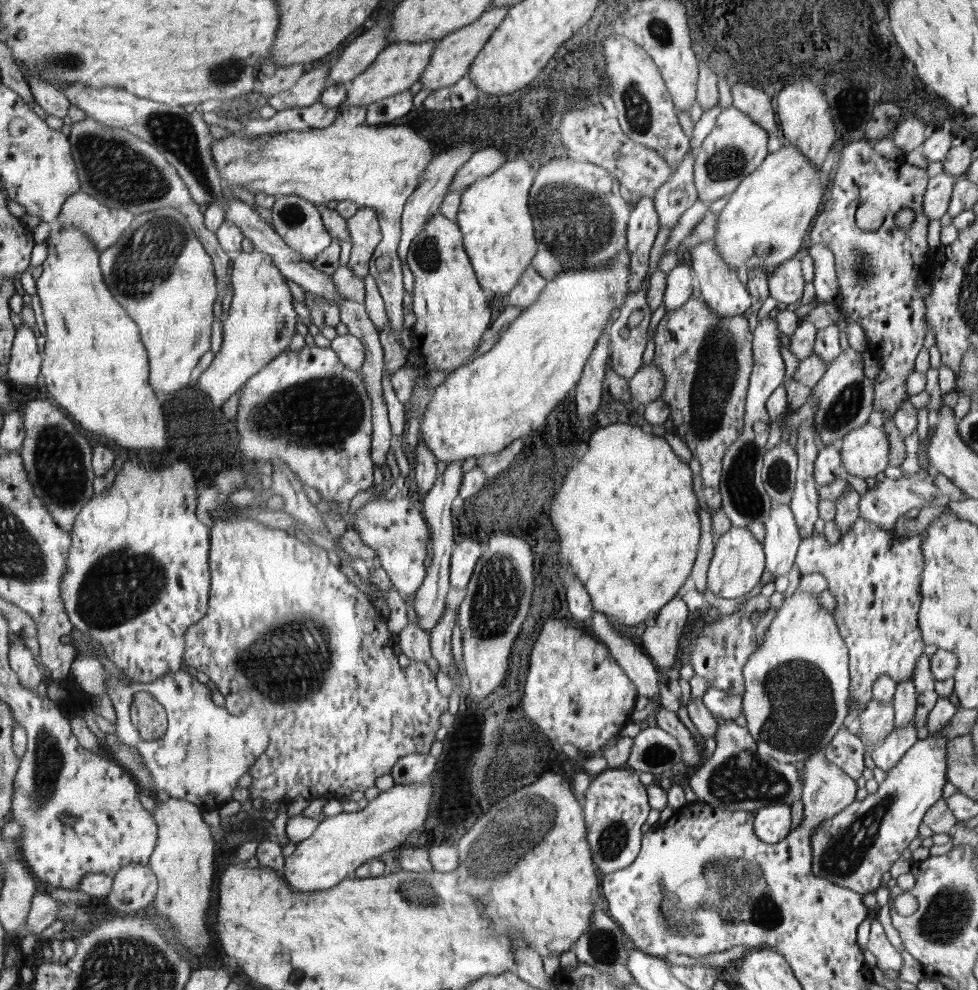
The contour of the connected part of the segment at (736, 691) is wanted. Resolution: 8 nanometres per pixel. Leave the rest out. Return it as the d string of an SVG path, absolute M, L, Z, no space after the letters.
M771 581L768 584L768 596L762 596L762 594L754 596L754 598L747 600L738 611L730 615L721 615L720 619L716 619L714 623L704 625L702 633L692 641L692 651L690 651L688 663L692 664L695 674L707 680L710 687L722 689L729 695L742 695L745 691L743 668L763 643L763 638L767 634L768 627L771 626L777 613L776 608L770 606L772 592L774 592L774 584Z

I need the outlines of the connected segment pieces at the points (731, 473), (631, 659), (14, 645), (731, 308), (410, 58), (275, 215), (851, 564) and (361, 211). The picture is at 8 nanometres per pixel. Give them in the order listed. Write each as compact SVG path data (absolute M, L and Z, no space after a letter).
M766 316L754 328L752 352L754 367L745 402L744 426L740 437L732 442L723 459L721 507L729 516L731 526L749 526L752 522L765 523L773 505L772 498L763 488L761 468L763 467L766 444L768 442L769 423L772 421L766 410L768 397L785 380L785 364L780 354L780 330L774 318Z
M594 611L588 625L634 681L636 688L639 688L640 696L646 696L649 700L658 697L658 670L650 662L650 658L644 656L642 650L631 639L620 636L620 632L614 630L610 618L603 612Z
M22 641L9 643L9 665L18 675L20 684L28 690L36 690L37 686L43 682L43 674L34 661L32 652Z
M713 239L700 242L691 249L692 272L695 278L697 296L706 302L708 308L720 316L720 318L730 318L730 316L740 316L746 313L752 304L751 293L746 290L742 282L738 282L736 269L731 267L722 257L720 251L715 247Z
M435 40L423 43L390 43L362 74L355 76L346 84L348 92L344 106L368 106L372 102L409 89L414 82L421 78L427 64L431 62L431 56L436 45L437 41Z
M296 195L277 197L274 206L270 209L272 213L273 228L288 245L299 252L304 262L310 263L316 260L325 248L330 246L334 239L330 231L323 223L322 214L312 201Z
M864 517L841 535L840 540L830 544L821 534L812 534L801 540L795 564L802 575L820 573L828 581L828 589L837 600L833 617L840 634L849 650L849 671L851 678L850 709L842 727L856 730L858 712L862 712L868 701L873 698L873 684L882 675L891 676L896 684L908 679L913 680L917 660L924 652L924 641L919 629L920 581L924 568L921 542L925 530L918 535L902 539L894 531L887 532Z
M359 207L352 218L347 218L347 229L352 243L349 263L353 273L360 278L370 274L370 264L375 248L383 240L379 215L373 208Z

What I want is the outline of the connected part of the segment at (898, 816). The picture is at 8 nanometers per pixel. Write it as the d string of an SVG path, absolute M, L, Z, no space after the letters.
M932 735L916 741L904 756L891 768L886 779L879 784L876 794L868 794L862 802L852 802L845 810L832 819L818 825L810 838L812 848L812 872L820 878L830 880L841 887L858 894L876 891L882 884L882 874L888 872L902 856L902 852L919 836L920 824L928 809L943 799L942 789L946 784L947 744L942 735Z

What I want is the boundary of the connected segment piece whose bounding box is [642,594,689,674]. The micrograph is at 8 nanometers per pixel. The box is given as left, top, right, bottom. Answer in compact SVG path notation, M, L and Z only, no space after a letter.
M680 594L662 607L655 617L654 626L647 627L646 633L642 635L644 648L652 656L652 660L660 665L664 674L676 664L680 646L678 640L688 620L689 610L683 598L684 594Z

